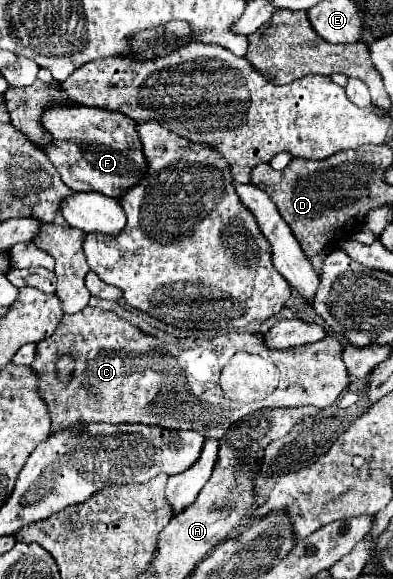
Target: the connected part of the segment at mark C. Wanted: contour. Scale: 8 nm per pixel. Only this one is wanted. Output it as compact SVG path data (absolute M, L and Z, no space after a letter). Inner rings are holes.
M86 308L86 310L80 310L78 314L72 314L72 316L64 316L58 330L36 344L36 360L32 362L30 370L38 376L38 394L40 398L46 402L48 406L48 412L50 412L50 420L52 420L52 430L50 434L56 434L60 430L66 430L66 428L82 428L86 424L92 424L92 422L108 422L108 424L158 424L158 426L164 426L164 428L172 428L172 430L194 430L198 434L202 434L204 438L220 438L222 434L226 434L226 430L242 416L254 412L254 410L260 410L260 408L290 408L290 406L318 406L318 408L326 408L326 406L332 406L336 402L336 398L352 384L352 378L348 376L348 370L342 362L342 350L344 346L338 342L338 338L334 336L326 336L324 340L320 342L314 342L314 344L304 344L304 346L296 346L296 348L284 348L284 350L274 350L274 348L268 348L266 342L264 342L264 336L262 334L256 334L256 332L232 332L232 334L216 334L216 336L204 336L204 338L186 338L184 340L184 346L180 346L180 356L172 356L164 350L164 344L152 336L146 336L142 334L136 326L132 326L130 322L118 318L114 312L108 312L108 310L96 310L96 308ZM60 356L72 356L74 362L76 362L76 370L74 370L74 378L70 380L70 384L62 384L54 378L54 366L58 362Z

